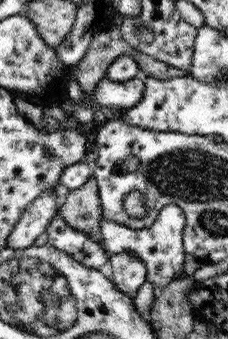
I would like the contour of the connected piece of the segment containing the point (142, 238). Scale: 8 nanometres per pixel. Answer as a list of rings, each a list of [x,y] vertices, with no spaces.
[[[174,204],[164,206],[155,222],[149,228],[132,229],[121,223],[113,222],[102,218],[101,226],[103,235],[103,248],[109,255],[116,255],[120,252],[130,252],[136,254],[146,266],[146,281],[155,284],[154,296],[159,296],[159,292],[166,287],[168,282],[175,280],[175,277],[183,273],[183,261],[186,252],[183,244],[183,231],[186,223],[183,210]]]

